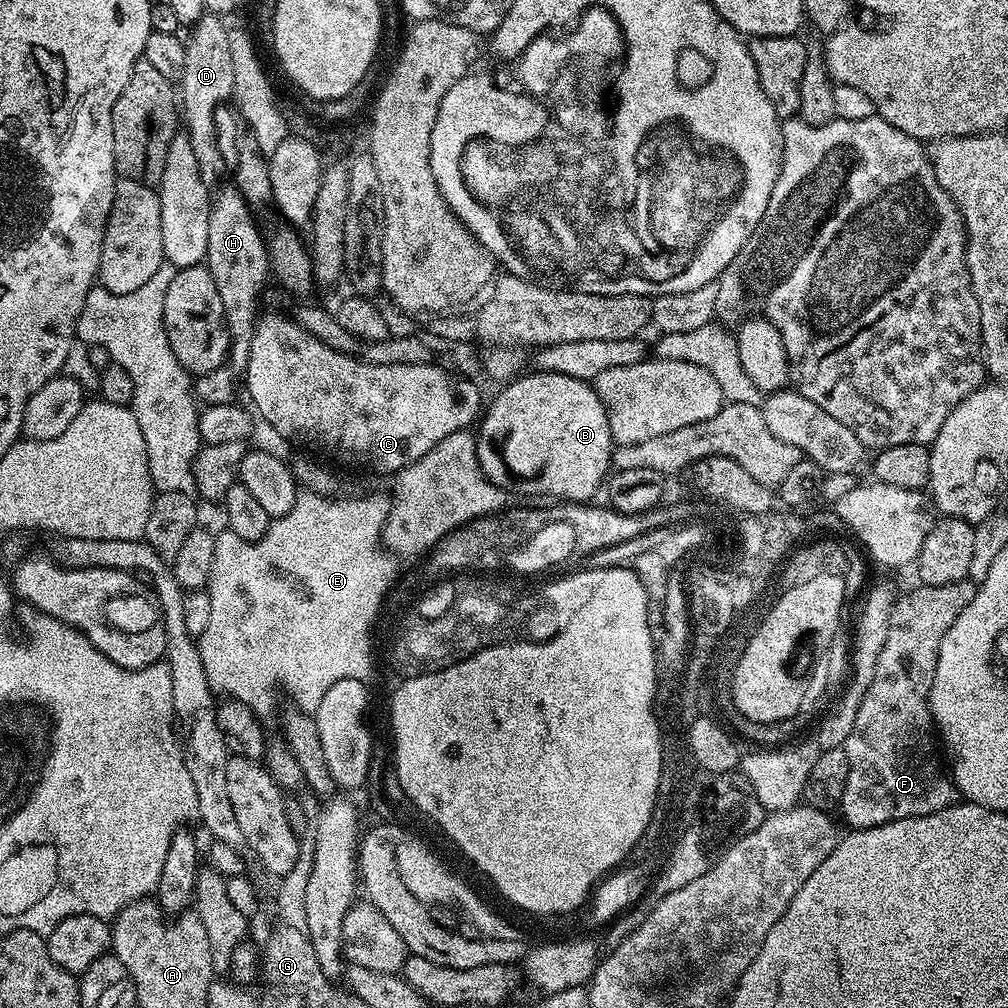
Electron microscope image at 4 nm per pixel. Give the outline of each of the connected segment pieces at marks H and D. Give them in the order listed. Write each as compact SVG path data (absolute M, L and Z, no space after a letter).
M227 186L220 193L215 193L212 200L210 238L206 242L206 267L218 286L218 298L222 298L224 317L228 327L228 359L233 372L244 374L250 362L250 346L256 333L258 311L256 303L260 300L260 287L264 279L270 276L270 261L265 233L260 233L256 225L253 209L242 198L235 186Z
M206 12L193 25L190 38L185 41L186 61L180 81L180 106L182 120L189 135L194 158L198 161L199 174L210 186L227 173L222 154L218 152L217 130L214 128L214 110L225 103L234 91L234 69L228 41L227 25L215 13Z

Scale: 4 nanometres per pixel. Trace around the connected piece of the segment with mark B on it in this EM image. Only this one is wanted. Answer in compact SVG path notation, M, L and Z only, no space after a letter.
M532 370L529 376L521 374L501 388L504 389L493 398L489 408L487 405L479 421L480 432L475 433L482 474L509 494L553 496L556 502L591 501L591 496L609 475L614 451L610 422L595 387L587 380L570 378L566 374Z

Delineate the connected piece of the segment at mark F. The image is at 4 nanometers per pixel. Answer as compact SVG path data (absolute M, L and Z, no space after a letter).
M970 579L942 586L925 584L916 586L913 592L906 593L901 600L899 597L893 603L886 646L882 646L870 690L866 690L862 706L858 706L854 730L850 730L850 738L846 738L843 747L850 762L850 774L846 778L846 794L842 794L838 812L839 815L844 815L849 829L873 828L906 818L934 814L957 803L958 793L951 775L947 771L940 772L932 757L932 740L928 737L928 731L931 733L934 725L928 695L934 682L934 670L938 666L938 650L942 646L942 638L946 638L946 630L954 626L958 614L962 614L962 610L970 606L977 587L977 581Z

